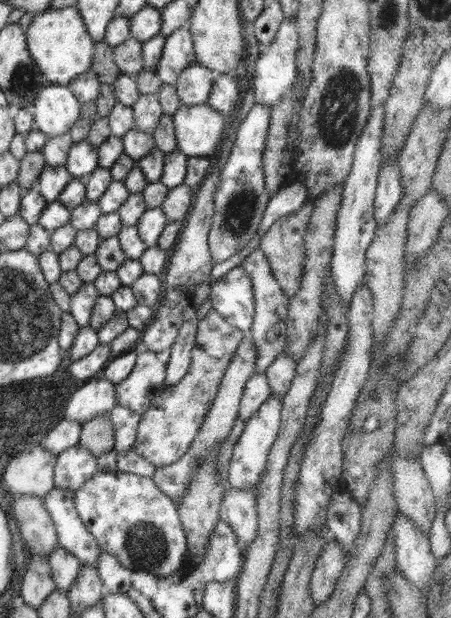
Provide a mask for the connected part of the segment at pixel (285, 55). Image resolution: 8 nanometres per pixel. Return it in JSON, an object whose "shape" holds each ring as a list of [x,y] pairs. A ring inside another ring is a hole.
{"shape":[[[285,18],[278,27],[274,40],[271,43],[267,43],[267,45],[267,50],[259,53],[259,57],[254,63],[254,74],[250,76],[250,79],[253,80],[252,88],[255,94],[255,104],[262,103],[272,108],[295,83],[299,74],[296,64],[299,36],[295,27],[295,18],[294,20]]]}

